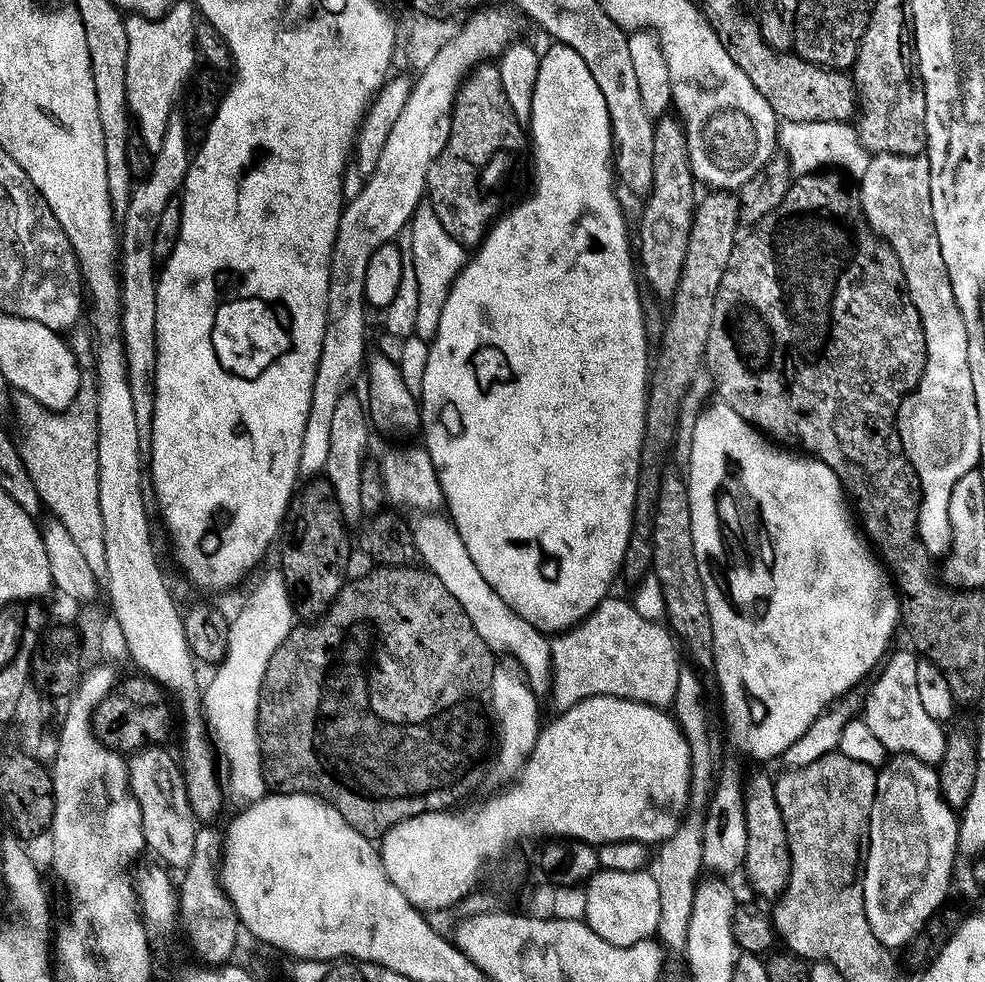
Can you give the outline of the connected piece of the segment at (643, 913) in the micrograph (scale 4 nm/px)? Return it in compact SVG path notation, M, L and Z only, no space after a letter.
M600 868L586 881L586 910L583 919L606 942L614 946L630 946L639 940L647 940L656 931L659 922L658 885L648 870L631 872L630 870L610 870Z

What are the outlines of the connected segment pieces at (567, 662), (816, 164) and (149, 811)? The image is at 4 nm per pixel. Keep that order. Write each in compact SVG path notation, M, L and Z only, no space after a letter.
M612 594L575 628L557 635L551 641L552 683L550 685L550 697L552 696L552 704L556 710L572 708L591 696L617 696L623 700L637 700L643 704L654 704L657 708L667 709L673 703L675 691L678 690L682 660L676 653L677 641L673 633L663 623L660 624L647 620L630 601L619 600L615 594Z
M783 121L778 130L779 149L787 157L793 175L808 175L825 168L839 168L861 175L868 168L871 153L860 142L859 131L845 121L788 122Z
M145 746L131 753L128 760L128 785L142 810L147 851L152 851L161 860L157 860L161 865L183 870L194 858L198 818L188 801L181 765L177 757L175 760L166 749L164 746Z

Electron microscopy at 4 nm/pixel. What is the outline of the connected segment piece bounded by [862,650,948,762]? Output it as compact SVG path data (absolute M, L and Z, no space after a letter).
M893 651L887 657L888 665L884 673L873 682L872 693L869 691L864 697L862 719L889 753L919 756L922 760L939 762L948 745L946 732L940 729L943 728L941 721L930 718L930 714L926 714L922 707L916 677L918 656L915 651L907 651Z

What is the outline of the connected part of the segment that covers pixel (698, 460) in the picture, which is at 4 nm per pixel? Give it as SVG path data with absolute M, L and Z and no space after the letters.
M709 403L701 414L695 417L692 445L688 448L686 483L690 498L690 526L694 538L694 554L700 581L704 587L708 617L712 623L710 655L716 663L716 680L720 683L720 696L724 699L724 720L728 723L728 732L742 751L749 752L756 760L768 760L771 756L783 757L785 750L798 738L802 738L802 734L811 726L814 718L818 718L829 704L853 691L859 685L856 683L880 658L882 660L885 657L889 651L888 643L896 632L896 624L898 628L902 620L902 600L894 587L893 577L886 571L885 565L878 559L869 541L861 535L858 528L856 533L856 528L852 525L854 516L846 499L845 488L836 476L835 470L817 458L783 452L783 447L770 442L765 433L743 420L729 404L715 403Z

